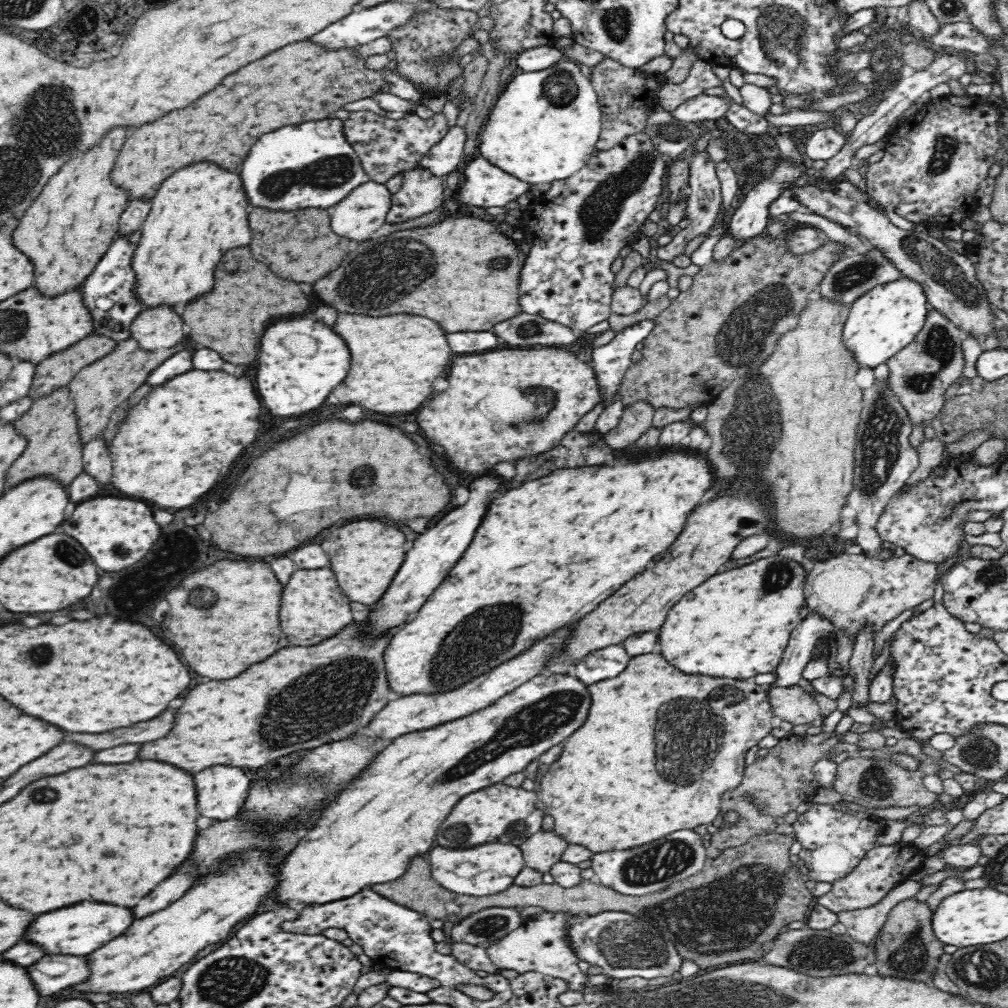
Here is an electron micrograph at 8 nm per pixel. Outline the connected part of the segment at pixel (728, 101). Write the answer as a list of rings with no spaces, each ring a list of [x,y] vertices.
[[[699,94],[683,102],[676,110],[673,117],[682,122],[706,122],[724,121],[728,109],[732,107],[733,100],[728,95]]]

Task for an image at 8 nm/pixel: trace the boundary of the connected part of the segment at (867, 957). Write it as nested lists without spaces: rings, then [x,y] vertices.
[[[810,927],[798,930],[790,930],[774,939],[772,950],[760,960],[760,964],[776,964],[784,968],[792,968],[802,974],[810,976],[842,976],[852,972],[864,972],[868,964],[874,964],[878,960],[874,946],[853,940],[844,928],[832,928],[828,930],[814,930]]]

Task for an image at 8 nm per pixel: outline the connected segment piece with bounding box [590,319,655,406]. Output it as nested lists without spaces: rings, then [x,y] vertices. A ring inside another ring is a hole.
[[[655,319],[644,320],[624,328],[608,344],[594,347],[590,363],[607,406],[619,392],[622,378],[633,363],[632,352],[636,350],[636,344],[643,342],[654,327]]]

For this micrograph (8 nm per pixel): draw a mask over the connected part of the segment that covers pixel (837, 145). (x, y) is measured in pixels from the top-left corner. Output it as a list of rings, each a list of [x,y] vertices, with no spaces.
[[[825,128],[813,132],[805,142],[807,161],[828,160],[845,145],[846,137],[839,128]]]

